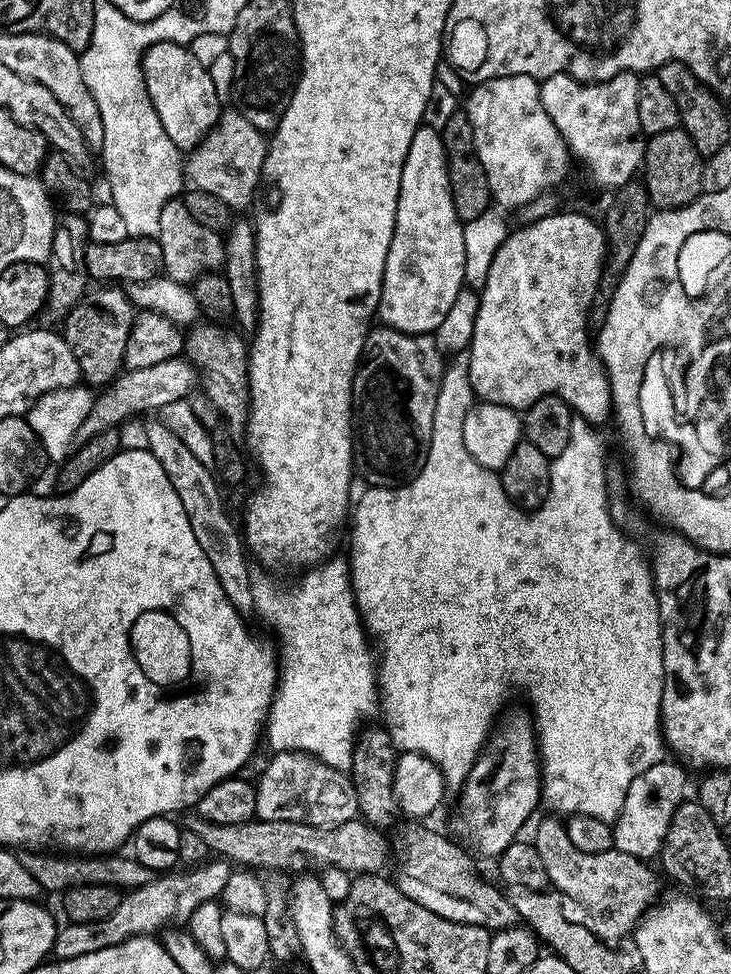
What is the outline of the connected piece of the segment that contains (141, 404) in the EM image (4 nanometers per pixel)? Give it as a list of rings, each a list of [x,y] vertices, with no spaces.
[[[184,358],[158,362],[158,366],[121,371],[116,379],[101,391],[104,393],[93,404],[91,401],[87,405],[82,426],[78,426],[76,431],[75,443],[84,444],[90,438],[94,438],[94,434],[100,434],[107,428],[116,428],[137,417],[140,414],[138,412],[148,412],[151,408],[159,410],[167,403],[185,399],[193,391],[191,388],[196,376],[198,380],[197,369]]]

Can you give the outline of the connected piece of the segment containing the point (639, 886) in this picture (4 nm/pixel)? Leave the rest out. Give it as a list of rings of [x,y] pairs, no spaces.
[[[548,814],[537,826],[536,833],[530,836],[530,843],[538,850],[538,858],[542,858],[542,866],[546,868],[548,883],[561,897],[569,896],[574,903],[581,904],[588,911],[587,919],[597,938],[605,942],[619,941],[616,939],[627,932],[629,935],[644,913],[657,903],[656,876],[645,861],[630,854],[615,850],[602,854],[582,854],[582,850],[577,850],[570,843],[570,834],[566,834],[564,826],[563,819]]]

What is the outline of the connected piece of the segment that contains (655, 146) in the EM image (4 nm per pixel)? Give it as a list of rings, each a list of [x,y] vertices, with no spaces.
[[[681,127],[674,130],[662,130],[662,134],[654,134],[647,137],[642,161],[642,183],[645,190],[648,191],[651,207],[656,210],[684,208],[687,204],[692,203],[697,196],[704,192],[704,187],[702,186],[704,162],[705,157],[701,156],[700,151],[694,146],[690,134],[686,134]]]

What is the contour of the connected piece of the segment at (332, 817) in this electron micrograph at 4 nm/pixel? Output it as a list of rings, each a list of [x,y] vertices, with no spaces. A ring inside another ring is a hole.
[[[277,752],[270,758],[270,762],[255,783],[257,819],[290,821],[326,828],[336,827],[359,815],[357,792],[353,790],[351,779],[343,771],[303,752]]]

